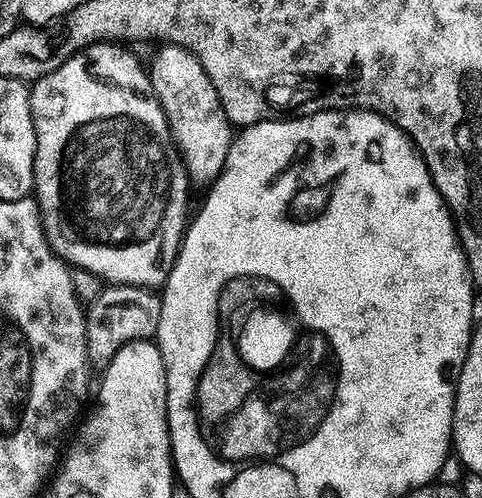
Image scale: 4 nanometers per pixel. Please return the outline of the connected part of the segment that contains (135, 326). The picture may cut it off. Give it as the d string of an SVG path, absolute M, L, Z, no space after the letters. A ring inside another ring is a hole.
M113 284L107 286L93 303L87 304L86 314L89 360L96 365L107 365L122 345L155 336L160 320L160 295L151 288Z

